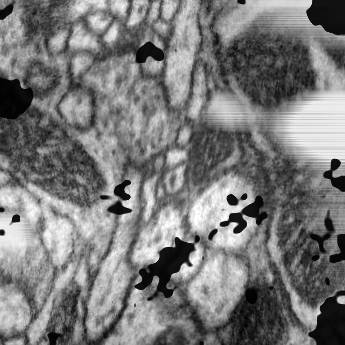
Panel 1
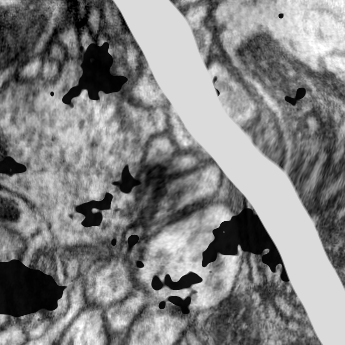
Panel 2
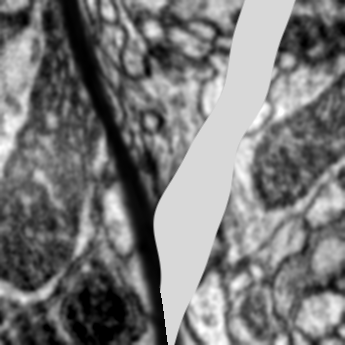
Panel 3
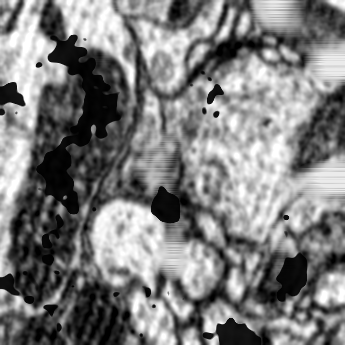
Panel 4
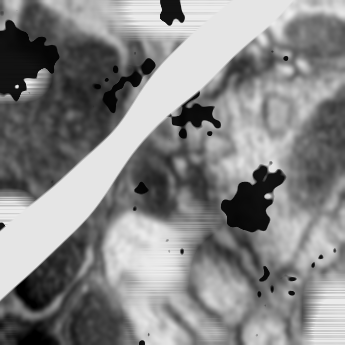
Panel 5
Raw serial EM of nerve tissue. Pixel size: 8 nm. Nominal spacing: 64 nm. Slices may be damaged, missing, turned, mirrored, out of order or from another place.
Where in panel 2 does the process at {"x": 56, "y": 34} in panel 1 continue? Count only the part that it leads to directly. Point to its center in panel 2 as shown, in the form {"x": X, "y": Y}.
{"x": 31, "y": 68}

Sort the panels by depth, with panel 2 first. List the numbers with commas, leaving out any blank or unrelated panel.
2, 4, 5, 3, 1

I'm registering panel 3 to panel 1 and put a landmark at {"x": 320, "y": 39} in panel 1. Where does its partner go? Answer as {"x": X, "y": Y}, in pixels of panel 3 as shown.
{"x": 37, "y": 28}

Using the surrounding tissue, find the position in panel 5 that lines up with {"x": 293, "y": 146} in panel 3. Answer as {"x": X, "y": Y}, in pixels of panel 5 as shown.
{"x": 317, "y": 143}

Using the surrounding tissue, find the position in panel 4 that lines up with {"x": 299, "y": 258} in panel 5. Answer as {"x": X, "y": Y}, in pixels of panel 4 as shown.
{"x": 268, "y": 238}

